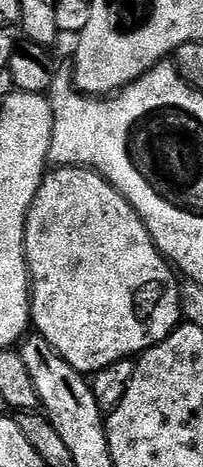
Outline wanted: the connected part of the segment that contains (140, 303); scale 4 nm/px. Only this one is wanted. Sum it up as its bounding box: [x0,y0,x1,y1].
[24,167,182,375]

